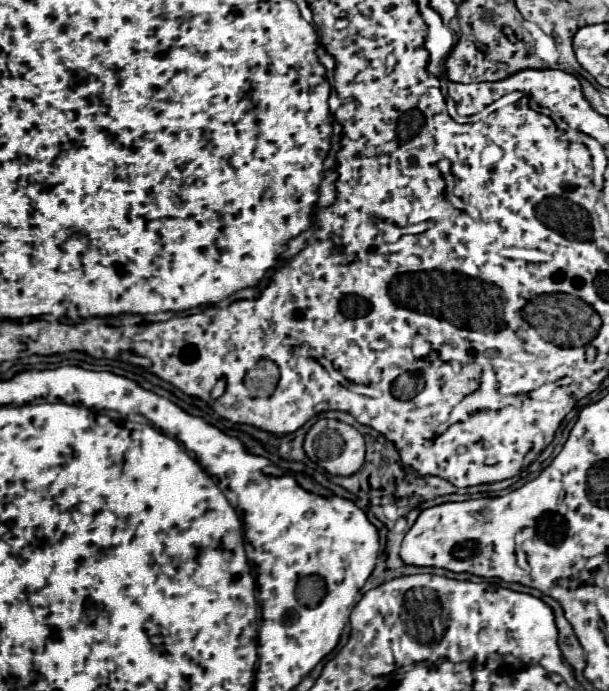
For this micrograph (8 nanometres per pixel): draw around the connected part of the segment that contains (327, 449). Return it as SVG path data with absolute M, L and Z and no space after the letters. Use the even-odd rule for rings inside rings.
M320 419L308 431L308 435L304 439L304 451L312 461L316 461L330 475L350 477L364 463L364 437L354 427L350 427L346 423L340 423L336 419Z

